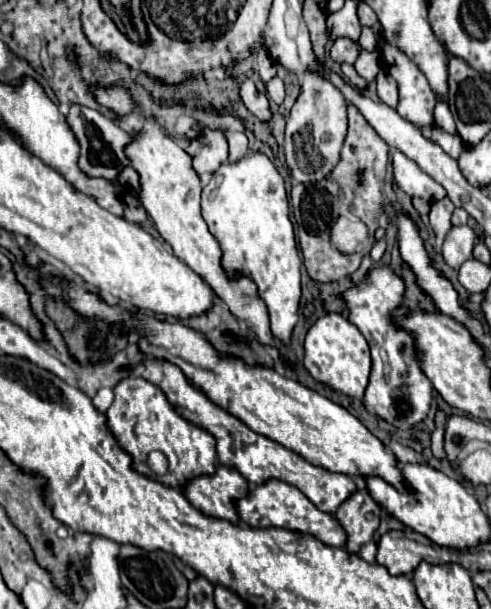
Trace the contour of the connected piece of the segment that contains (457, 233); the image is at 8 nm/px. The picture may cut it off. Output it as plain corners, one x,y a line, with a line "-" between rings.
454,226
444,240
442,256
448,266
458,270
466,260
472,258
472,248
474,248
472,228
470,226

